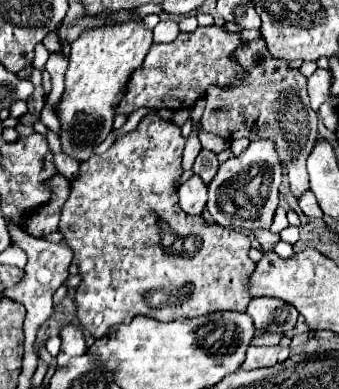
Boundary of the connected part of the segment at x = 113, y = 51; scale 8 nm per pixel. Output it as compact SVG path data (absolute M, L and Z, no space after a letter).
M140 19L86 31L72 43L68 57L70 63L66 69L66 89L56 109L60 119L60 143L66 155L84 163L110 135L116 103L120 103L124 91L128 91L128 77L132 77L132 71L142 65L150 47L152 31L148 31Z

